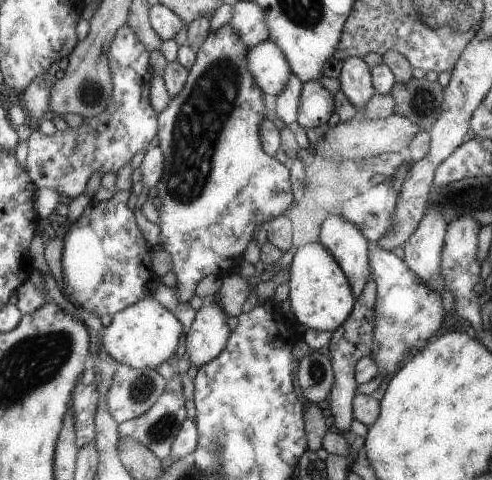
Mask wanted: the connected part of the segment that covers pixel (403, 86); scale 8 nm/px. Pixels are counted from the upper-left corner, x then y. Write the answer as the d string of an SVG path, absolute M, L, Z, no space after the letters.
M412 77L407 83L395 82L388 93L395 101L393 114L409 118L422 130L429 130L442 112L444 89L425 78Z

